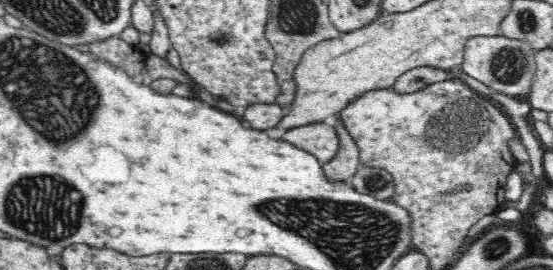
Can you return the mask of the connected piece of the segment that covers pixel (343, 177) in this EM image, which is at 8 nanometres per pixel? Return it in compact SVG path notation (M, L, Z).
M333 118L331 124L336 129L339 147L335 159L331 159L329 163L323 163L323 171L327 181L347 181L361 166L360 151L339 119Z

